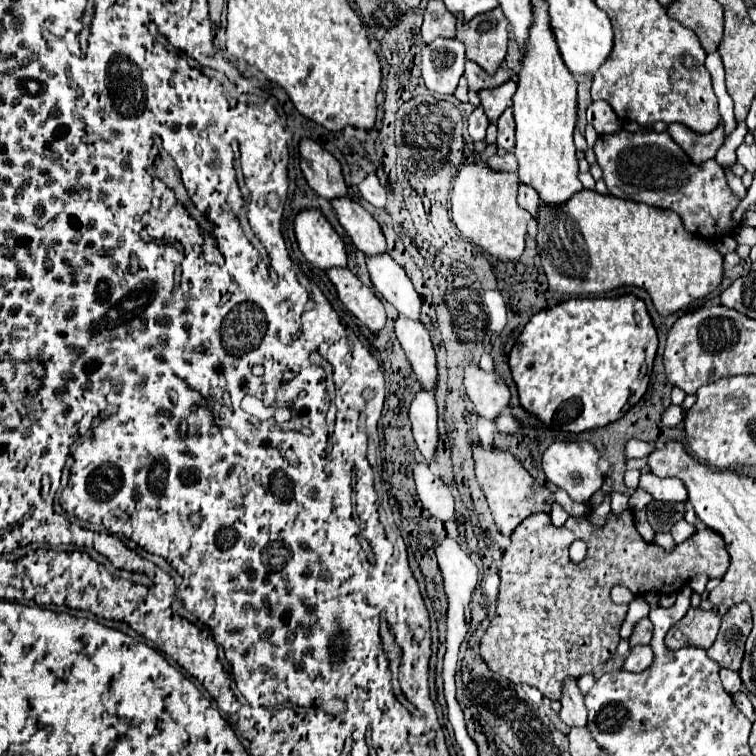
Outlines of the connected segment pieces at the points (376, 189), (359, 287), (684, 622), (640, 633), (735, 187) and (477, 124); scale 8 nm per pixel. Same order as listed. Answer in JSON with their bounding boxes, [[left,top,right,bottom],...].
[[359,175,387,209],[325,267,385,331],[665,607,721,651],[629,619,653,647],[724,167,747,199],[469,107,489,141]]

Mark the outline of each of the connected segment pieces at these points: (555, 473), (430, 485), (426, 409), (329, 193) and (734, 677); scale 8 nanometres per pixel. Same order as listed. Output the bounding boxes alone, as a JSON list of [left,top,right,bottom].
[[543,441,605,503],[413,463,455,521],[409,389,439,463],[299,139,347,199],[721,669,741,695]]

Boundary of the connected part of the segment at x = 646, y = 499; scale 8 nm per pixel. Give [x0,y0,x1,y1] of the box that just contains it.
[628,487,653,512]

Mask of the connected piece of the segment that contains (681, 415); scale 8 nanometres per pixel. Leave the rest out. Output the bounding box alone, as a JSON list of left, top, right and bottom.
[663,405,685,427]

